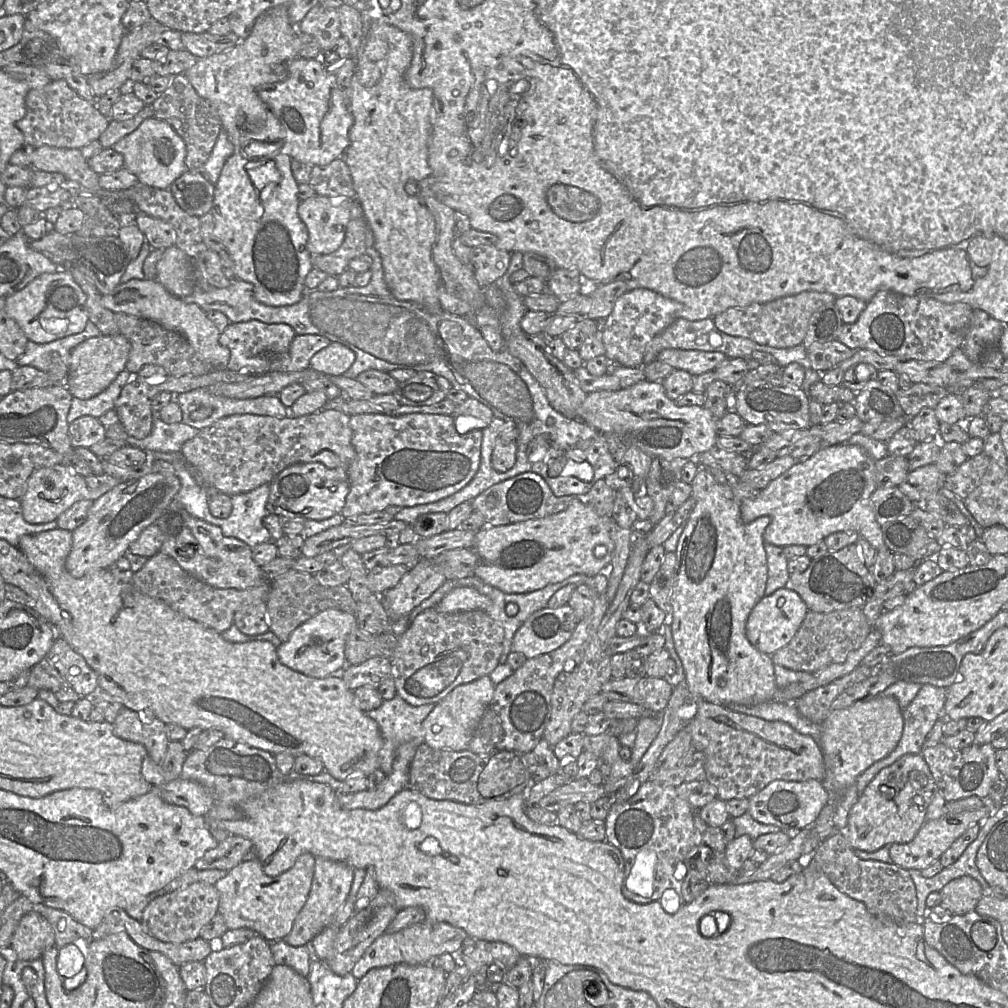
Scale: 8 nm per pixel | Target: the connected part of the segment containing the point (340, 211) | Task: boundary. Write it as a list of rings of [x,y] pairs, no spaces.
[[[314,195],[302,200],[298,215],[308,229],[308,251],[315,255],[327,255],[343,243],[350,219],[352,199],[330,199]]]

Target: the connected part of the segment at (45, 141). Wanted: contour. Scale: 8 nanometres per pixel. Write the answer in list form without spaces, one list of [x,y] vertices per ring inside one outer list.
[[[52,80],[42,88],[30,89],[25,97],[26,114],[15,123],[23,133],[26,144],[39,148],[77,148],[98,140],[109,125],[110,119],[102,115],[94,102],[81,98],[65,80]]]

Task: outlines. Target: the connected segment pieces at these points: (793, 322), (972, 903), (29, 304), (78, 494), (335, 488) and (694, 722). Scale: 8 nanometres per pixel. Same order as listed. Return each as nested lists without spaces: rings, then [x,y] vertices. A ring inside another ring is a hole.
[[[804,291],[766,303],[746,307],[732,307],[713,317],[715,326],[730,336],[750,339],[773,348],[792,348],[802,345],[813,313],[821,306],[834,302],[836,297],[827,292]]]
[[[966,875],[947,883],[940,895],[940,905],[953,915],[964,915],[976,909],[984,891],[977,880]]]
[[[67,268],[44,273],[23,289],[8,295],[5,311],[19,325],[28,340],[39,344],[82,332],[89,318],[86,295]]]
[[[54,465],[33,472],[27,480],[25,493],[19,500],[22,516],[27,523],[44,524],[56,521],[74,503],[90,500],[90,490],[85,483],[85,477],[77,474],[70,467]]]
[[[298,463],[282,470],[269,484],[266,510],[269,514],[306,520],[324,520],[342,511],[349,493],[349,480],[343,468],[327,468],[322,463]]]
[[[699,701],[695,716],[686,724],[696,751],[705,757],[706,779],[718,791],[718,798],[728,801],[751,798],[774,780],[823,781],[826,767],[816,741],[782,721],[767,721],[739,713],[726,706]]]

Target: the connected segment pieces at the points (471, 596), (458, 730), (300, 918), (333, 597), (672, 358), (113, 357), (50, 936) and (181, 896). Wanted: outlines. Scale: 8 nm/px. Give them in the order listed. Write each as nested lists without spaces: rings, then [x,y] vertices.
[[[459,587],[450,591],[435,609],[441,613],[460,611],[485,610],[491,600],[484,594],[471,587]]]
[[[488,675],[456,686],[450,693],[437,702],[423,721],[424,743],[434,749],[463,751],[467,750],[472,736],[492,701],[495,685]]]
[[[315,856],[315,870],[310,893],[296,917],[290,933],[284,937],[291,946],[308,945],[324,928],[330,925],[340,906],[346,901],[354,878],[354,869],[346,863]]]
[[[290,569],[270,583],[270,592],[266,599],[269,631],[282,643],[287,641],[292,632],[305,621],[327,609],[338,609],[346,613],[357,613],[357,603],[346,585],[325,587],[320,585],[310,573]]]
[[[665,349],[657,355],[656,359],[696,377],[702,373],[714,371],[726,358],[721,352]]]
[[[121,333],[113,336],[99,335],[78,344],[71,353],[66,388],[73,397],[87,400],[101,392],[126,368],[131,344]]]
[[[29,912],[16,927],[10,947],[20,960],[31,961],[41,958],[54,944],[55,935],[48,920],[37,912]]]
[[[194,882],[153,899],[144,909],[143,928],[162,942],[183,943],[200,937],[200,931],[218,913],[220,896],[215,885]]]

